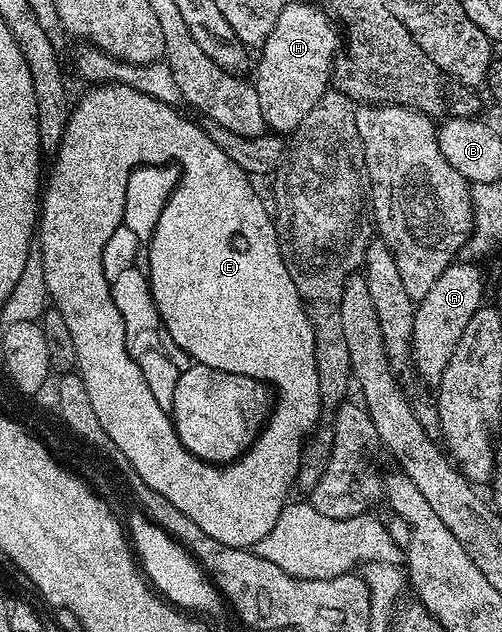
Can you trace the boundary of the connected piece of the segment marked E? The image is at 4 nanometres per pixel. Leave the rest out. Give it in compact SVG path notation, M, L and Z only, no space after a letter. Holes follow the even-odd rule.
M100 84L90 90L92 92L85 93L80 98L79 104L77 100L77 103L72 107L71 117L65 126L65 134L61 138L59 152L53 158L52 164L55 165L52 166L51 173L48 176L46 173L45 183L41 188L41 203L37 221L37 246L41 250L41 266L45 266L47 295L50 303L61 314L61 318L65 318L65 326L69 326L69 334L73 334L73 347L77 350L77 358L75 359L77 374L85 382L85 390L89 393L89 403L93 405L93 414L97 414L97 422L101 422L101 430L105 430L105 434L109 434L113 446L117 446L120 457L128 460L129 466L141 478L141 482L145 482L145 486L149 486L154 492L161 494L161 498L169 498L169 502L173 502L173 506L177 506L177 510L181 510L181 514L185 514L185 518L193 518L193 522L197 522L197 526L201 526L201 530L205 530L205 534L209 534L209 538L217 538L217 542L225 542L225 546L254 549L255 544L261 542L265 538L265 534L269 534L269 530L273 530L273 525L277 522L277 514L281 514L284 504L288 503L287 491L292 491L295 476L299 472L299 464L303 461L305 441L316 431L315 423L319 420L319 412L321 413L319 387L317 386L317 358L313 346L313 326L303 309L301 294L297 294L297 286L293 286L293 278L289 278L289 270L285 270L285 262L279 249L279 234L273 227L272 213L269 211L268 205L266 208L263 205L262 198L255 193L254 186L250 184L252 181L249 179L248 173L243 172L241 166L237 166L232 162L229 154L224 154L203 133L202 127L198 123L194 124L193 121L186 120L179 113L180 109L178 107L161 102L149 94L141 94L124 84ZM168 162L178 163L181 169L179 182L176 184L174 192L165 202L165 210L161 210L161 218L157 218L155 233L152 234L149 241L151 249L147 252L147 266L145 265L146 271L149 273L152 298L155 299L156 308L159 311L162 331L167 333L169 338L185 354L191 356L194 363L211 366L216 370L228 371L230 374L248 375L249 378L264 380L278 396L254 444L239 459L222 466L199 460L194 454L190 453L178 440L172 417L160 406L157 406L157 401L153 398L152 391L149 390L145 375L141 372L138 359L131 356L129 350L126 349L125 324L122 321L121 314L118 313L117 306L114 305L111 282L105 278L101 260L105 242L112 237L113 230L122 225L123 222L125 186L129 186L129 174L137 166L166 164Z

